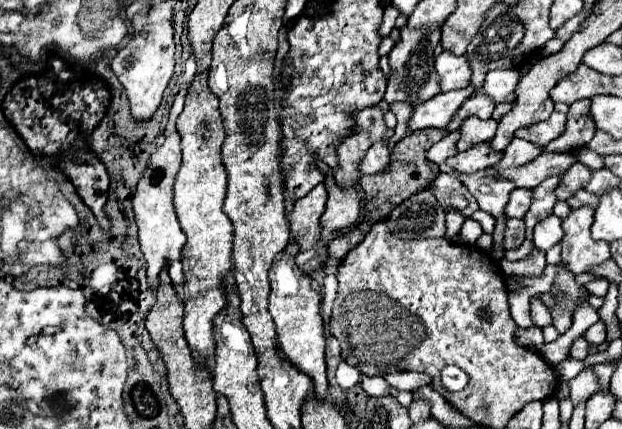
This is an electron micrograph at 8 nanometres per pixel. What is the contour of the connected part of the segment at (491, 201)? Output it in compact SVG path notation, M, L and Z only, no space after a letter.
M488 169L480 171L480 173L472 173L472 175L458 175L458 177L468 187L468 191L476 197L480 209L494 215L496 223L492 235L493 251L496 259L502 259L505 254L504 223L507 221L507 217L504 217L504 207L508 203L508 195L516 189L514 183L494 177Z

